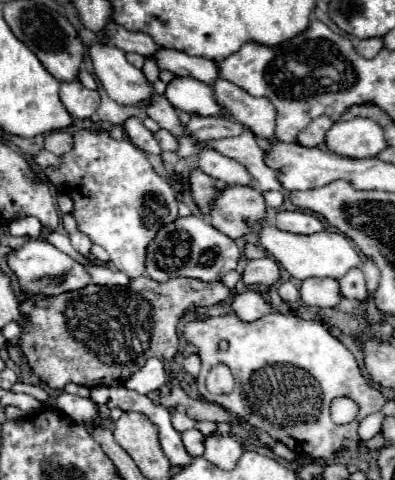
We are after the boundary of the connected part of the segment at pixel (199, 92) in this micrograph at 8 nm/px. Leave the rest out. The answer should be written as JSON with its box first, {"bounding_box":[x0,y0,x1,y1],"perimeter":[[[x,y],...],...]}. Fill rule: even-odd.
{"bounding_box":[166,76,224,116],"perimeter":[[[176,76],[166,86],[166,98],[182,112],[200,116],[220,116],[224,110],[218,106],[212,94],[212,86],[196,78]]]}

